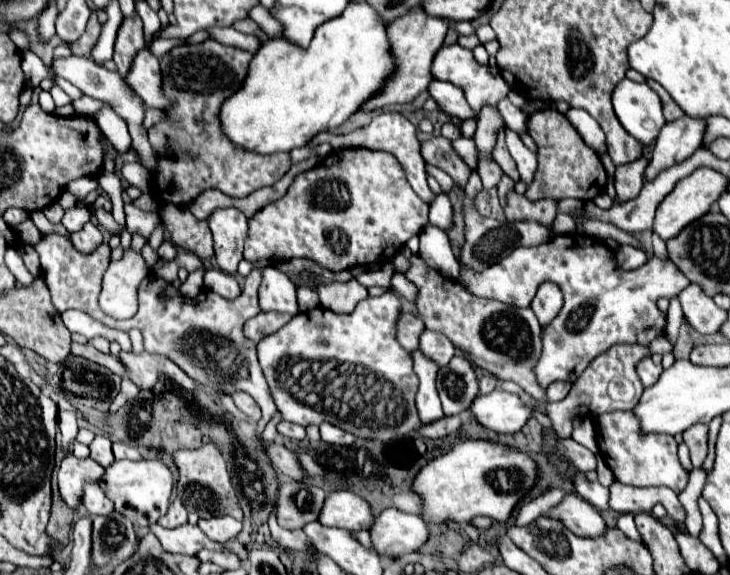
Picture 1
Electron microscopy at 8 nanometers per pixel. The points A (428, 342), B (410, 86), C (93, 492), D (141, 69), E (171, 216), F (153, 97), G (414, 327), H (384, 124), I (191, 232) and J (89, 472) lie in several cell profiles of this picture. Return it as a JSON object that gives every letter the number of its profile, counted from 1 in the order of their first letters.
{"A":1,"B":2,"C":3,"D":4,"E":5,"F":4,"G":6,"H":7,"I":5,"J":8}

